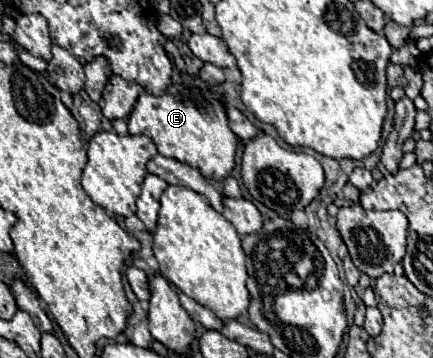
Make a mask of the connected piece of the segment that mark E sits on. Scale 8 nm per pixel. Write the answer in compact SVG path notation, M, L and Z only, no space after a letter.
M170 84L168 90L162 96L152 96L148 92L140 94L136 100L136 106L132 108L130 116L128 116L128 128L130 134L144 134L148 136L158 152L162 156L174 158L182 164L188 164L192 168L198 168L200 174L208 180L224 180L232 168L234 168L234 156L236 156L236 134L228 128L228 120L226 120L226 112L224 112L224 102L222 98L208 90L200 90L196 86L186 86L186 84Z

